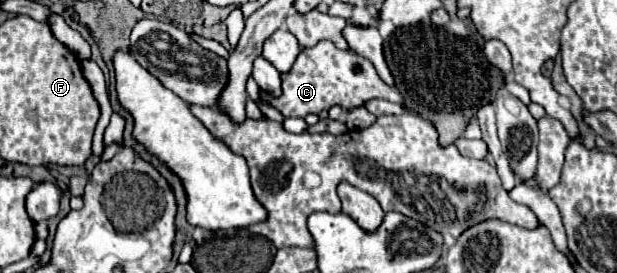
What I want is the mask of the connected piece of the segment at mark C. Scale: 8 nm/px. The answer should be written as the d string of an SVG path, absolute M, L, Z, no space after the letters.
M327 39L319 41L315 47L301 49L291 69L281 75L281 97L267 91L261 91L259 97L263 103L281 111L283 117L305 117L309 113L319 115L321 111L329 111L333 105L351 111L371 99L387 99L393 103L401 101L401 95L379 77L369 59L357 55L353 49L337 49L335 43Z

